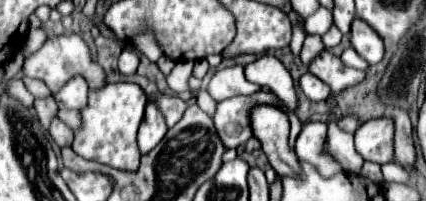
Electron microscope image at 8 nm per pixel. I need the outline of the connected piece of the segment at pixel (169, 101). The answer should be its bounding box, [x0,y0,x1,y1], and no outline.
[157,95,195,127]

